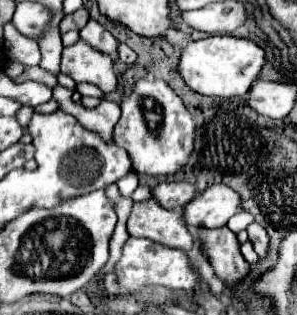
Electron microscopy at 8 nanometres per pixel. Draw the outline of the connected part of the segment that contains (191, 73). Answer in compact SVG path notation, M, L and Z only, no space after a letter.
M209 36L203 40L187 42L179 58L179 74L185 84L201 96L233 98L249 92L251 84L257 80L265 62L265 52L251 40L241 40L235 36Z

